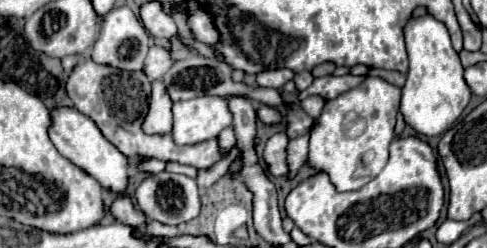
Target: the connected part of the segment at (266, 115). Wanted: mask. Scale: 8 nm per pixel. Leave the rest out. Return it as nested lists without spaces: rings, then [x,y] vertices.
[[[261,104],[259,110],[257,110],[257,118],[265,124],[279,124],[281,122],[281,114],[277,110],[273,110],[271,106],[265,106]]]

